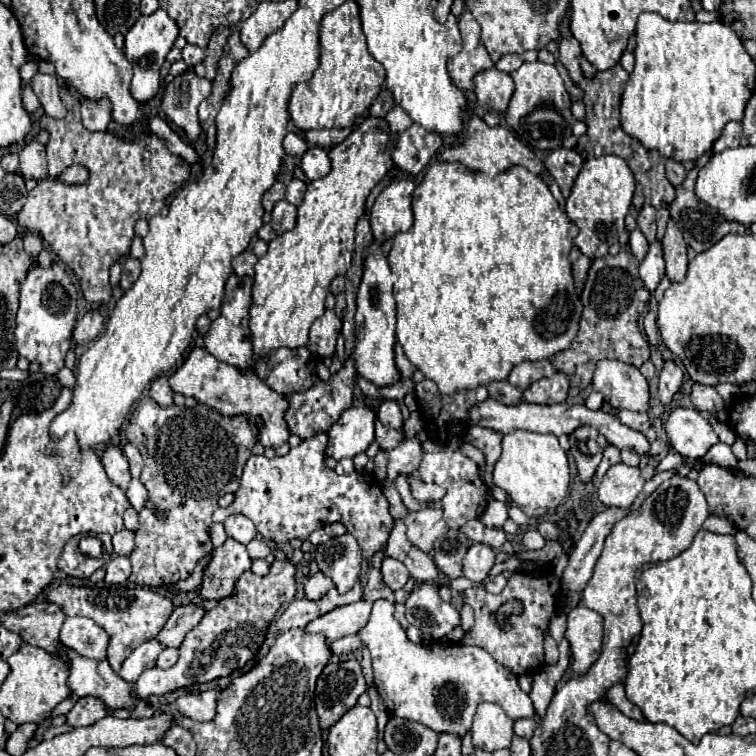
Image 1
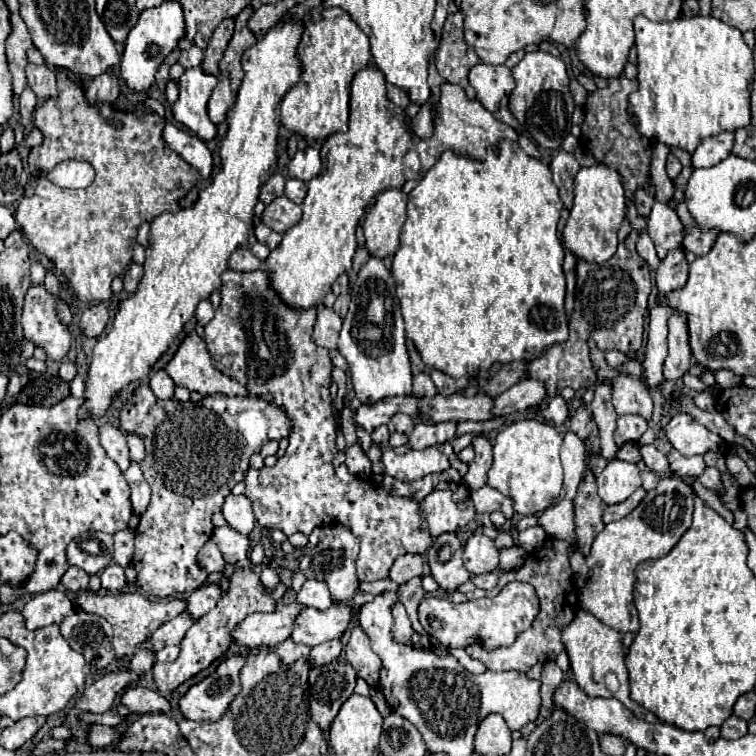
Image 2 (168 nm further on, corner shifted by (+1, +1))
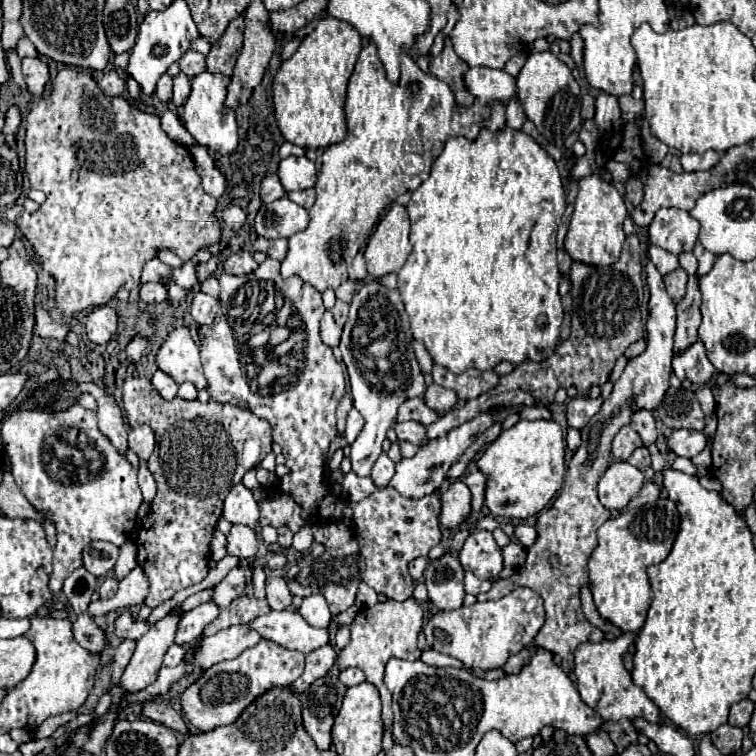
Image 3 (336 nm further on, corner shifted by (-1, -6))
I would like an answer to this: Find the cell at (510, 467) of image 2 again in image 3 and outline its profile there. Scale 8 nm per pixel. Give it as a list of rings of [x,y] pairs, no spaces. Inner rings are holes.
[[[519,420],[515,426],[503,430],[501,436],[485,448],[485,452],[477,460],[477,468],[487,478],[485,506],[493,516],[511,520],[525,520],[529,516],[535,516],[563,486],[563,432],[553,420]]]

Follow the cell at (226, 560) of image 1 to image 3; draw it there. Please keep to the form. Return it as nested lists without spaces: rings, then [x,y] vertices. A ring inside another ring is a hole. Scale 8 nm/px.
[[[233,524],[233,528],[227,534],[227,550],[229,554],[235,554],[243,560],[253,558],[257,552],[257,538],[253,528],[243,526],[243,524]]]

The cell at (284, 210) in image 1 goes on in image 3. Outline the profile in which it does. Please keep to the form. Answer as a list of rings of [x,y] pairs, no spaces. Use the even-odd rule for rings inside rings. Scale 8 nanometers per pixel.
[[[283,196],[271,204],[263,204],[255,216],[253,226],[263,238],[291,238],[295,232],[305,230],[307,224],[307,210]]]

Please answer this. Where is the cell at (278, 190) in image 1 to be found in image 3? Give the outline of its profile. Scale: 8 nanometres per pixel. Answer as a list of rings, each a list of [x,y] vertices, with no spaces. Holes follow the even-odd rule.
[[[269,174],[269,176],[263,178],[259,194],[261,194],[263,202],[275,202],[275,200],[279,200],[279,198],[285,196],[285,190],[283,190],[277,174]]]

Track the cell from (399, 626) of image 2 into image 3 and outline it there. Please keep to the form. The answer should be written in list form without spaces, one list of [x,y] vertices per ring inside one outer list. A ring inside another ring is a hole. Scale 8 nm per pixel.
[[[409,598],[405,602],[397,600],[385,600],[377,602],[375,606],[363,608],[357,612],[357,616],[351,622],[351,642],[339,652],[337,666],[339,670],[345,670],[349,666],[361,668],[369,682],[373,682],[381,692],[383,702],[383,724],[389,728],[393,724],[393,712],[391,712],[391,694],[387,686],[383,684],[383,672],[389,658],[405,658],[405,660],[417,660],[421,656],[421,650],[417,648],[417,634],[423,626],[423,610],[415,602],[415,598]]]

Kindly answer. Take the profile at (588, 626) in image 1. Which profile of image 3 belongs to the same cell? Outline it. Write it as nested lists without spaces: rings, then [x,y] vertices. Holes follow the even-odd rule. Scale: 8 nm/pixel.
[[[625,632],[615,640],[601,640],[597,644],[593,642],[581,644],[575,652],[575,676],[577,676],[579,696],[589,708],[593,708],[601,716],[603,728],[613,740],[617,752],[637,742],[637,730],[633,726],[635,718],[641,716],[649,722],[661,722],[659,708],[647,698],[647,694],[639,686],[633,684],[631,674],[623,664],[623,656],[629,644],[635,642],[635,638],[637,638],[635,632]]]

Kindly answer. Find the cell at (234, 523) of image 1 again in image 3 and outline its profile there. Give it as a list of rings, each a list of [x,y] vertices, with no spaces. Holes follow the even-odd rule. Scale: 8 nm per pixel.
[[[243,484],[233,486],[223,502],[223,518],[231,524],[241,522],[253,528],[259,520],[259,506],[253,498],[253,492],[247,490]]]

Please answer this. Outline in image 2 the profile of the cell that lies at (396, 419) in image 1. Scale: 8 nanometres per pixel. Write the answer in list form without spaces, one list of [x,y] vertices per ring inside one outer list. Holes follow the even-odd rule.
[[[395,413],[389,421],[389,431],[397,431],[397,433],[405,433],[409,435],[413,431],[413,425],[415,425],[415,419],[411,415],[405,415],[405,413]]]

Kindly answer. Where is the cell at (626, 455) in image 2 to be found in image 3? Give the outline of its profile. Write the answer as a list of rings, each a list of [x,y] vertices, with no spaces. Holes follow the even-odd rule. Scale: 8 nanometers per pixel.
[[[641,446],[641,448],[637,448],[637,450],[627,458],[627,462],[633,464],[633,466],[637,466],[639,470],[645,470],[645,468],[651,466],[651,454],[649,454],[649,450],[647,450],[645,446]]]

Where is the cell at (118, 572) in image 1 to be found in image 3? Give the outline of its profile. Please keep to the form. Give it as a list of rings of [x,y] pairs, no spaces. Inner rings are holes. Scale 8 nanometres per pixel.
[[[107,576],[107,578],[103,580],[101,588],[99,588],[101,598],[103,598],[103,600],[105,600],[105,598],[111,598],[111,596],[117,592],[117,586],[119,586],[119,582],[117,582],[113,576]]]

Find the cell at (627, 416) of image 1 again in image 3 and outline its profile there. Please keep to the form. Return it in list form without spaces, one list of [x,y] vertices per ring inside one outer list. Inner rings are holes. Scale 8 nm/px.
[[[623,426],[613,440],[613,456],[617,460],[627,460],[629,454],[633,454],[633,450],[637,450],[639,446],[643,446],[639,434],[631,426]]]

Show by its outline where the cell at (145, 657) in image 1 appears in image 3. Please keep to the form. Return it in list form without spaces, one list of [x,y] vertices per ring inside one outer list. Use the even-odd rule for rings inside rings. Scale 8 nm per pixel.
[[[205,602],[201,606],[185,612],[179,622],[175,642],[183,644],[183,646],[191,646],[193,642],[197,642],[203,634],[203,628],[207,624],[211,624],[219,616],[219,612],[221,612],[221,608],[215,602]]]

